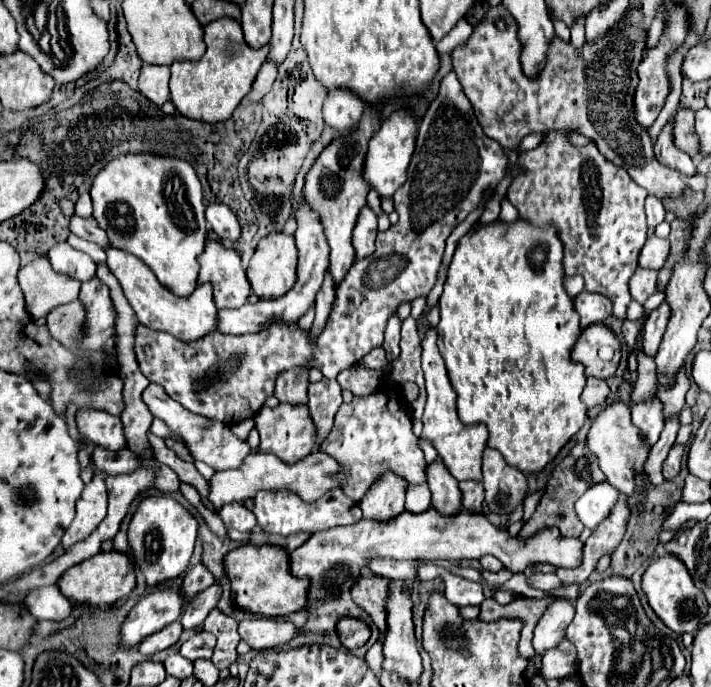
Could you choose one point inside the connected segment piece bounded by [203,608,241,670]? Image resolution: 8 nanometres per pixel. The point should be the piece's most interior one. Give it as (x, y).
(224, 627)

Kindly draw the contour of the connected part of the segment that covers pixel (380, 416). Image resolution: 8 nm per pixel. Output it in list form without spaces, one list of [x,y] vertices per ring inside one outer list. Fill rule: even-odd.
[[[381,388],[369,396],[355,396],[349,404],[341,404],[333,430],[319,450],[337,460],[337,482],[341,484],[341,490],[357,502],[365,496],[365,490],[385,472],[401,476],[401,480],[409,482],[409,486],[427,482],[423,450],[419,448],[417,436],[411,430],[411,418],[407,406],[401,402],[399,390],[395,394],[391,388]]]

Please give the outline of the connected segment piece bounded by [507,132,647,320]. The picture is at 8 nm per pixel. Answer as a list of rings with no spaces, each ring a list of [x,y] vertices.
[[[547,132],[537,148],[527,150],[519,156],[519,164],[525,168],[525,174],[517,176],[511,182],[507,190],[509,202],[519,210],[519,216],[523,220],[537,226],[547,224],[555,226],[557,236],[565,246],[563,256],[565,274],[581,274],[585,278],[585,290],[607,296],[613,304],[613,318],[625,320],[627,306],[631,302],[629,280],[637,268],[639,254],[647,234],[645,212],[643,212],[647,192],[639,188],[623,168],[617,168],[615,164],[607,162],[595,144],[573,146],[567,134],[559,132]]]

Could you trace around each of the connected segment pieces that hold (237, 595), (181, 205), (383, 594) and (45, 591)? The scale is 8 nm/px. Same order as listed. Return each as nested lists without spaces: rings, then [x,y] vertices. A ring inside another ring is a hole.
[[[245,544],[229,552],[223,560],[225,574],[231,580],[231,592],[235,604],[253,614],[265,616],[283,616],[307,608],[307,588],[309,580],[289,576],[289,556],[279,546],[253,546]],[[265,610],[265,612],[259,612]]]
[[[123,154],[109,162],[93,180],[91,186],[93,198],[93,218],[107,232],[109,242],[145,262],[157,280],[165,284],[175,296],[189,296],[197,286],[199,256],[205,250],[207,222],[205,222],[205,202],[201,192],[201,182],[193,166],[179,158],[169,156],[151,156],[151,154]]]
[[[375,574],[361,576],[351,588],[353,602],[371,616],[373,624],[379,628],[381,636],[387,632],[387,598],[389,598],[389,582]]]
[[[55,584],[47,588],[37,588],[27,596],[25,604],[37,620],[65,622],[71,616],[71,604]]]

